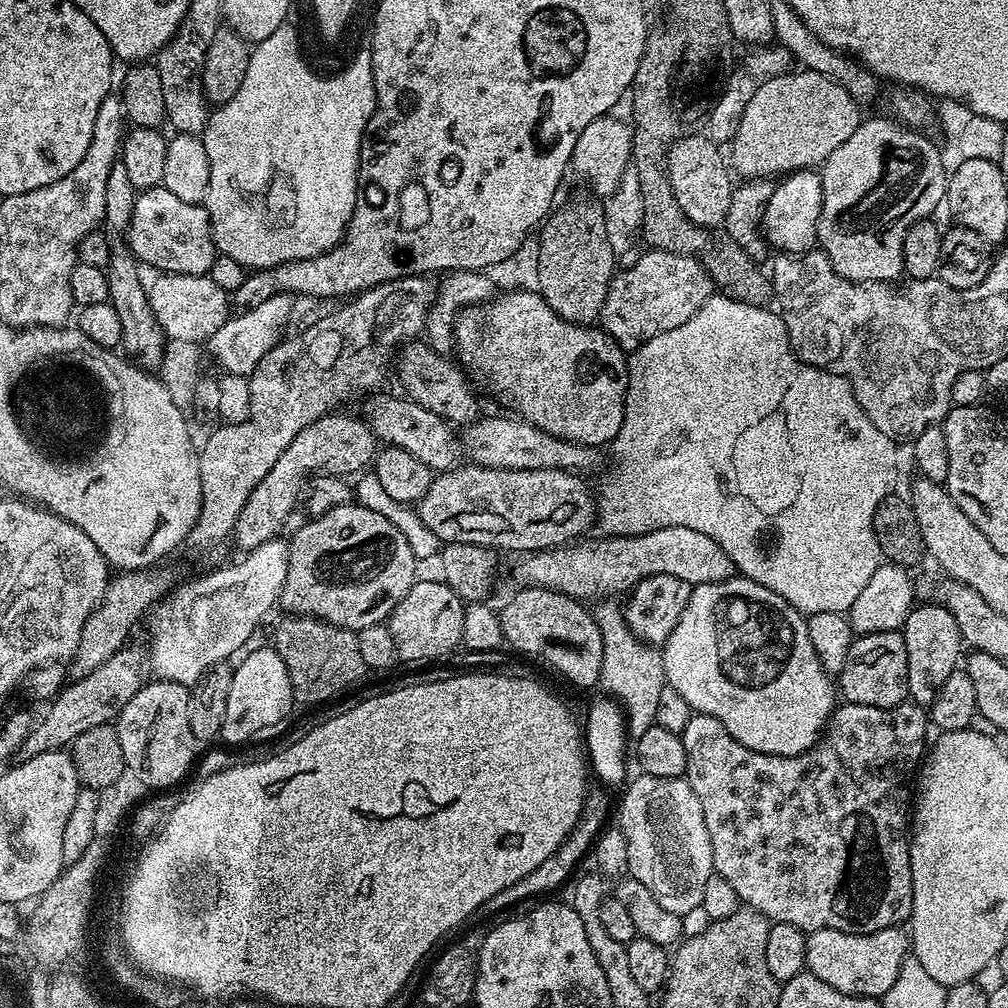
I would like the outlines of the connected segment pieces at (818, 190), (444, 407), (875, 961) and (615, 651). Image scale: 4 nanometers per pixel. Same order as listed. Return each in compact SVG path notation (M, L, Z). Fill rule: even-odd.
M816 170L785 175L776 184L774 194L770 194L770 202L764 204L762 235L771 247L773 244L777 248L777 253L799 254L813 251L817 247L816 231L824 197L820 177L821 173Z
M426 342L405 344L398 356L400 380L404 383L403 391L407 399L418 402L426 410L430 410L433 416L447 420L449 425L467 426L481 415L480 404L468 385L469 377L450 361L448 356L439 356Z
M903 927L878 930L869 936L842 930L818 930L808 933L806 968L826 986L842 990L847 996L882 998L898 980L903 962L910 956L910 936ZM904 931L904 932L903 932Z
M604 598L594 608L596 625L602 634L602 670L600 671L599 687L601 689L605 688L603 691L623 709L627 735L635 738L646 734L646 730L650 730L650 726L656 723L658 694L662 694L662 690L666 687L664 658L659 647L649 646L628 628L625 620L625 609L620 604L616 605L616 603L617 601L615 599Z

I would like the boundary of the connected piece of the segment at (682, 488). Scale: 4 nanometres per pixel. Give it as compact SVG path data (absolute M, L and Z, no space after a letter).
M714 294L697 310L694 318L682 322L682 326L678 326L674 330L666 330L666 334L658 334L654 338L650 338L642 347L635 349L628 356L628 389L626 390L626 402L624 403L622 430L618 430L618 434L612 439L610 445L613 460L612 472L606 473L601 478L600 492L598 488L598 495L595 497L598 528L600 524L601 530L604 531L601 533L608 538L613 536L641 536L650 530L662 530L668 526L686 526L686 530L698 530L702 534L707 534L709 538L714 538L714 542L718 542L718 546L722 546L722 550L726 550L726 554L730 554L732 565L735 566L739 575L758 582L758 586L766 586L766 590L774 590L774 594L778 594L778 598L782 598L787 604L797 608L805 617L822 614L823 612L847 613L848 609L852 607L854 598L858 598L858 594L862 594L862 586L866 586L866 582L870 582L870 574L874 574L874 570L879 568L882 563L880 547L876 541L872 523L880 503L888 496L893 495L895 489L892 487L896 484L896 448L898 448L898 444L897 441L886 438L886 434L882 434L882 430L878 430L878 426L874 426L874 422L870 422L870 418L866 418L866 410L862 410L858 398L854 398L854 390L850 386L850 382L846 382L846 378L804 364L794 355L792 345L788 343L788 325L785 317L779 311L767 312L768 310L764 306L750 306L737 300L731 300L726 295Z

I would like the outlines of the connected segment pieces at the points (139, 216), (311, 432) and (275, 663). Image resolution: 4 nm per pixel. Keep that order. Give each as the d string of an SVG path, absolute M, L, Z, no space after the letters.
M163 186L145 188L137 195L134 202L134 214L130 218L130 226L126 233L126 243L141 265L149 264L157 273L190 274L191 276L207 276L211 273L212 264L216 261L218 249L212 243L212 230L208 219L208 211L200 204L182 202L175 194L170 194Z
M329 414L310 422L306 430L282 450L278 462L270 466L270 474L254 486L246 506L238 514L238 522L234 526L231 539L247 554L262 546L267 540L275 540L281 535L284 523L292 516L292 511L298 508L306 492L306 485L313 476L343 476L351 477L351 472L360 474L364 468L373 463L378 451L378 439L372 428L359 415L340 416L344 414Z
M265 646L247 652L239 657L240 665L233 667L230 694L226 697L226 718L222 718L219 739L225 740L223 743L228 746L244 746L255 741L261 735L259 732L282 723L294 708L290 674L286 674L286 662L282 662L276 649Z

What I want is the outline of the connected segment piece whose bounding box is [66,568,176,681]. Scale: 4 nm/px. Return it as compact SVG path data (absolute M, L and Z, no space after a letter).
M142 568L120 570L109 579L102 598L94 606L90 618L86 618L86 626L82 626L82 638L80 639L79 648L77 648L75 654L67 661L66 676L69 681L81 680L82 678L86 678L86 674L91 674L93 670L98 670L98 666L102 666L102 662L106 662L106 658L110 658L117 650L129 643L131 636L128 635L131 634L132 627L134 627L143 616L145 619L146 613L157 603L158 597L167 597L170 589L173 587L174 581L172 581L172 579L175 578L176 572L172 568L164 568L161 572L156 571L157 570L145 570Z

